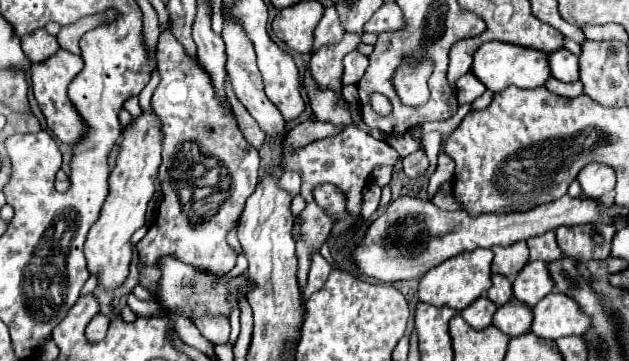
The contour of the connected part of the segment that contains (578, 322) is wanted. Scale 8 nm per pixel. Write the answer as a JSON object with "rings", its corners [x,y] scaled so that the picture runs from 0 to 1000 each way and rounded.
{"rings":[[[886,806],[863,823],[847,850],[847,873],[851,873],[851,889],[847,889],[844,917],[854,934],[876,939],[876,945],[892,939],[886,928],[895,928],[895,934],[930,928],[930,917],[936,917],[940,906],[936,873],[924,861],[917,834]]]}

